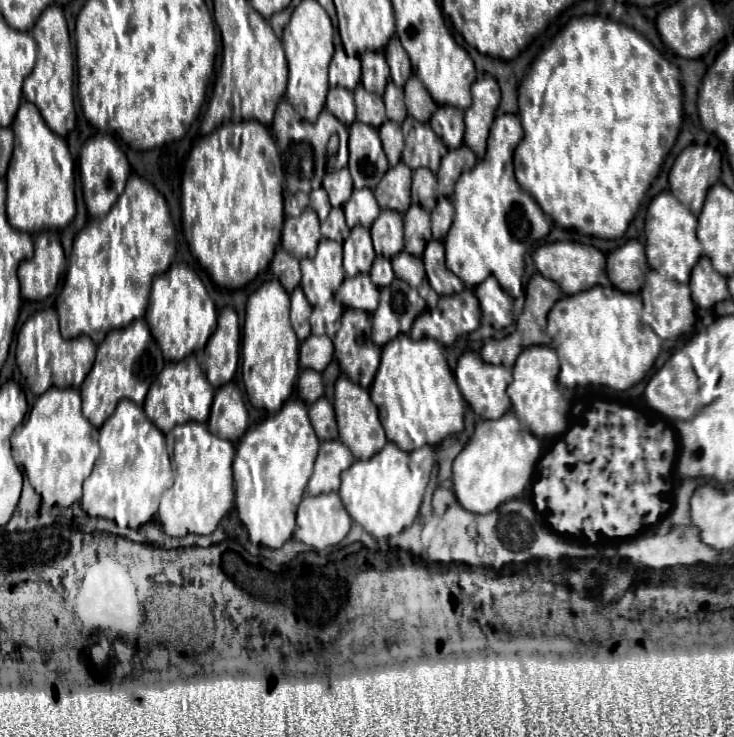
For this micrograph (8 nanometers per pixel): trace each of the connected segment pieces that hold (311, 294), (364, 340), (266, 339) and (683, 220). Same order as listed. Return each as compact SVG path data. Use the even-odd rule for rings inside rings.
M325 238L319 242L317 254L313 258L303 258L301 260L301 274L303 274L301 288L303 288L303 292L305 292L311 306L325 306L327 300L331 300L333 294L337 292L339 284L345 280L341 260L343 260L341 244L337 244L335 240L325 240Z
M345 310L333 344L341 370L355 380L355 384L369 388L379 366L381 350L375 348L371 340L371 320L367 312Z
M279 280L263 282L247 300L247 318L243 326L243 382L249 402L255 408L277 412L295 386L299 372L299 340L289 322L289 294Z
M663 190L651 200L647 208L645 218L647 264L657 272L687 284L691 278L691 270L701 256L701 244L695 232L697 232L697 218L691 214L691 210L683 208L683 204L679 204L679 200L675 200L675 196L669 190Z

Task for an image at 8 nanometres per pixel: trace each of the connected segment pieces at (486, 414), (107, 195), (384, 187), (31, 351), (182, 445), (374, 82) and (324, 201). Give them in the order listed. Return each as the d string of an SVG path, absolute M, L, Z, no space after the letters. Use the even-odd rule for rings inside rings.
M465 352L457 360L455 368L455 380L457 386L467 400L467 404L473 408L473 412L485 420L495 420L511 410L511 400L507 396L507 386L511 384L511 368L507 366L495 366L489 362L483 362L477 352Z
M107 134L91 136L81 148L79 172L81 172L81 178L83 178L81 180L83 200L85 200L89 216L91 218L103 218L109 212L109 208L115 204L115 200L123 194L125 182L129 178L129 162L127 162L125 152L117 146L113 136L107 136Z
M399 162L397 166L387 170L387 176L377 184L375 188L375 198L381 208L397 210L399 214L405 214L409 204L411 204L411 176L413 170L405 164Z
M54 309L39 311L23 324L17 336L17 366L23 378L27 380L29 388L37 395L43 394L53 386L79 388L95 360L97 346L95 342L91 342L89 336L65 340L61 337L58 324L58 315Z
M187 422L175 426L165 435L171 447L171 466L175 472L175 484L163 494L157 518L167 536L185 534L211 534L219 520L233 507L232 463L235 446L229 440L219 440L207 432L203 422Z
M365 52L365 56L361 58L361 66L363 66L361 84L365 86L365 90L383 96L385 84L389 80L389 68L383 52Z
M319 188L319 190L313 190L309 196L311 196L311 204L309 204L309 206L317 212L319 220L323 222L323 220L327 218L329 210L331 210L331 204L329 204L329 198L327 198L327 192L325 192L323 188Z

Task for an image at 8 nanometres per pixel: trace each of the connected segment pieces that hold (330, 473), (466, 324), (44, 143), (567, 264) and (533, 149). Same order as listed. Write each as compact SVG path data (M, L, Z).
M327 440L319 448L315 460L315 472L307 484L307 494L317 496L323 492L335 492L339 488L339 474L353 464L349 448L339 440Z
M465 288L459 294L439 298L437 307L426 310L413 322L411 338L429 337L443 346L453 345L460 337L473 332L479 326L481 308L475 292Z
M31 102L19 106L11 128L15 132L15 150L7 172L7 218L11 226L31 234L65 228L75 216L75 178L67 142L43 124Z
M551 242L537 248L533 260L535 260L537 270L545 278L557 282L565 294L577 294L593 286L611 286L605 274L605 256L593 246L579 244L579 242Z
M585 15L572 18L552 39L548 48L541 51L531 64L527 78L519 86L519 118L525 130L523 140L515 148L515 178L519 186L531 194L541 210L555 220L561 228L574 229L587 236L597 236L605 240L621 238L629 226L637 211L639 204L645 198L647 188L659 174L667 152L673 148L675 138L681 128L681 114L683 114L683 102L681 102L681 84L679 84L679 70L675 64L665 60L641 34L637 34L633 28L614 21L610 18Z

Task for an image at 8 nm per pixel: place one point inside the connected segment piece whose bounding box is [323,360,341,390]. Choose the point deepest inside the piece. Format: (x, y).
(331, 372)

